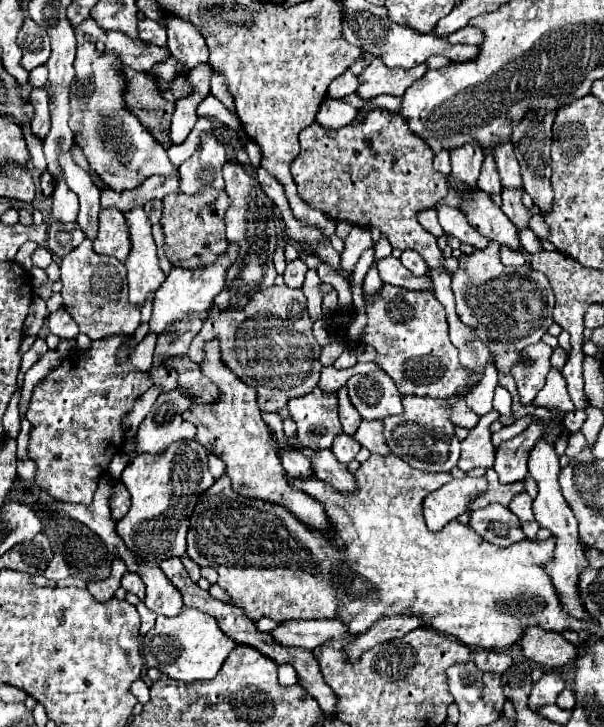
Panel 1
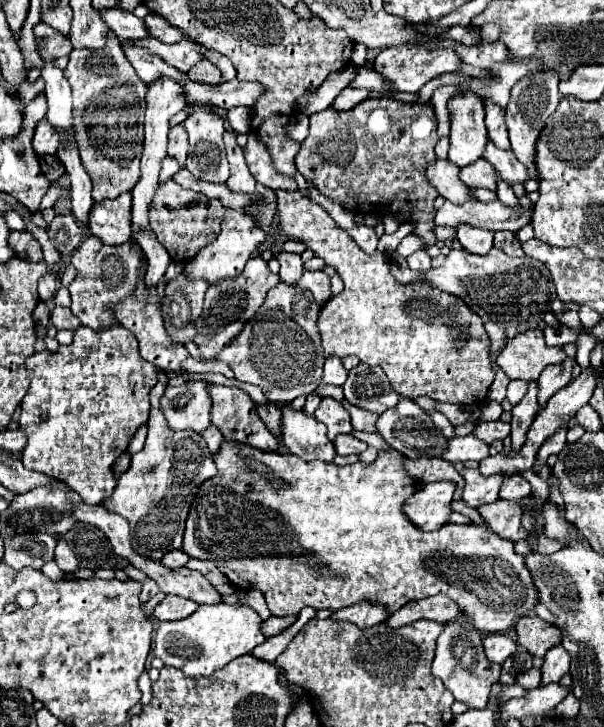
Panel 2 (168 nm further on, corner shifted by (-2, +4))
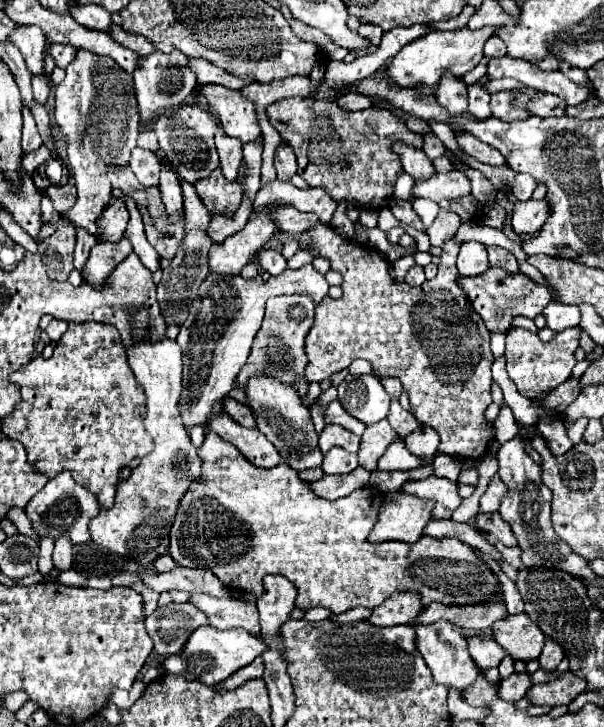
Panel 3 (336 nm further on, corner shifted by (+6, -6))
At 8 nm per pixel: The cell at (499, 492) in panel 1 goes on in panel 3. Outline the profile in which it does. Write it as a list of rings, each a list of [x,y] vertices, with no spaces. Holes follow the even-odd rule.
[[[428,476],[424,480],[416,480],[416,482],[404,482],[402,484],[402,492],[404,494],[412,494],[418,498],[428,498],[434,500],[434,518],[450,518],[452,512],[460,506],[462,498],[456,492],[456,482],[450,482],[446,478],[436,478],[436,476]]]

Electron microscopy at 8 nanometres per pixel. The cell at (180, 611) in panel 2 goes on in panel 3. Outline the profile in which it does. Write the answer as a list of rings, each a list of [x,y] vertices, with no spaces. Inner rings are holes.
[[[176,602],[156,608],[146,618],[146,630],[154,642],[154,652],[158,656],[178,654],[184,648],[186,638],[190,638],[190,632],[206,624],[206,614],[200,608],[194,608],[194,604]]]

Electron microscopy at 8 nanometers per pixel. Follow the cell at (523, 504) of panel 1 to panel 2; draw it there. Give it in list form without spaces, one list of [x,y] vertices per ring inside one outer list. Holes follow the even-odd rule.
[[[512,474],[504,478],[504,484],[500,488],[500,498],[510,500],[510,502],[522,502],[524,498],[530,496],[530,484],[524,476],[520,474]]]

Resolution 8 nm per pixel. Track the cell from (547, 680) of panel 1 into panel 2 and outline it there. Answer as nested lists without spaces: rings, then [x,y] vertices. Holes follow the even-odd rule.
[[[554,646],[546,656],[544,656],[544,664],[542,664],[542,686],[548,684],[556,684],[560,682],[562,676],[568,674],[570,668],[570,656],[562,646]]]

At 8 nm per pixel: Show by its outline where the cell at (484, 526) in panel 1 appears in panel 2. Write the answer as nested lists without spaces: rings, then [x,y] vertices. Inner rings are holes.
[[[496,500],[492,504],[484,504],[478,508],[484,524],[496,532],[504,540],[526,540],[528,532],[522,526],[522,508],[516,502],[508,500]]]

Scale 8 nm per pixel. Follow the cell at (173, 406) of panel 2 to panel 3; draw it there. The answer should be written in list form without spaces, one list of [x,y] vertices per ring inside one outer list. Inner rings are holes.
[[[306,264],[298,270],[286,268],[280,276],[272,276],[270,280],[264,280],[262,276],[244,280],[240,276],[222,276],[218,272],[210,272],[200,284],[188,318],[184,320],[176,338],[184,356],[184,386],[180,400],[184,426],[190,428],[204,424],[210,416],[212,404],[220,398],[226,398],[226,394],[232,390],[240,368],[246,364],[252,340],[262,324],[264,304],[268,298],[282,294],[308,294],[318,304],[328,294],[328,288],[330,284],[326,282],[324,274],[314,270],[312,264]]]

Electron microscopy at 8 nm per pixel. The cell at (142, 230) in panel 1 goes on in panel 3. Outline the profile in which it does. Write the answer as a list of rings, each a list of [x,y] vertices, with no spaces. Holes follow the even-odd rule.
[[[152,52],[144,56],[142,60],[138,60],[138,68],[134,70],[132,76],[134,76],[134,88],[136,88],[136,98],[138,98],[142,120],[150,122],[158,114],[162,114],[164,108],[182,106],[184,100],[194,92],[198,82],[196,82],[194,72],[190,72],[188,64],[190,64],[190,58],[184,56],[182,52],[170,52],[170,54]]]

